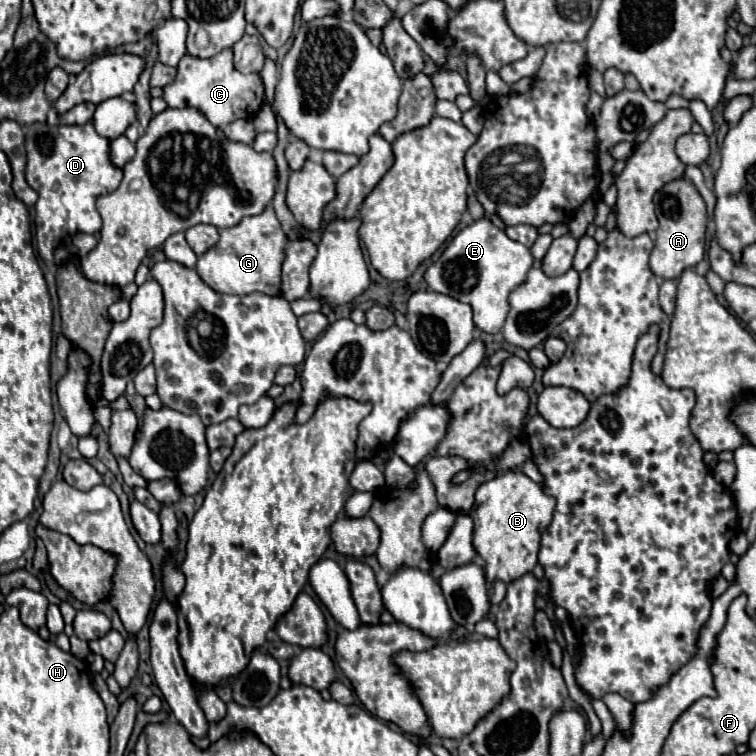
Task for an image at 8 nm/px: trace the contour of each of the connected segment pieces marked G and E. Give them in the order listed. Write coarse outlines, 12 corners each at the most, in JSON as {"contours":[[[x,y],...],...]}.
{"contours":[[[274,208],[220,230],[196,272],[216,292],[278,296]],[[482,218],[426,270],[434,292],[502,330],[530,248]]]}

